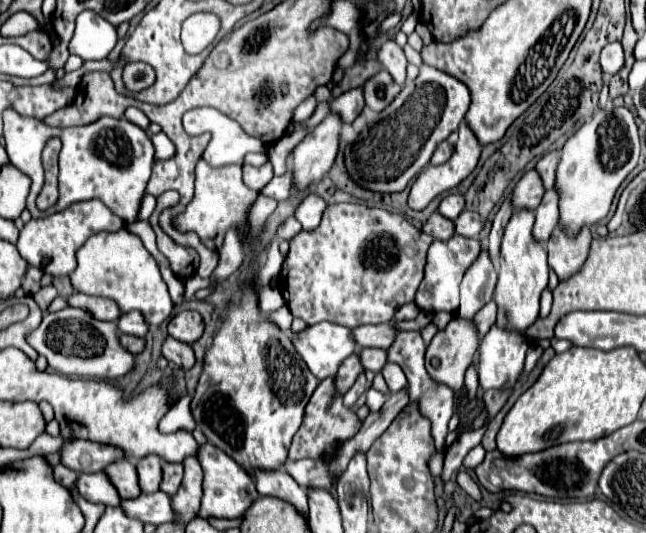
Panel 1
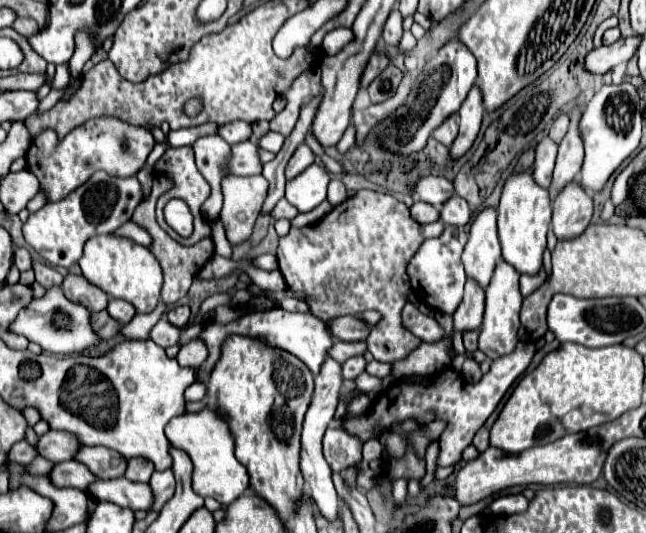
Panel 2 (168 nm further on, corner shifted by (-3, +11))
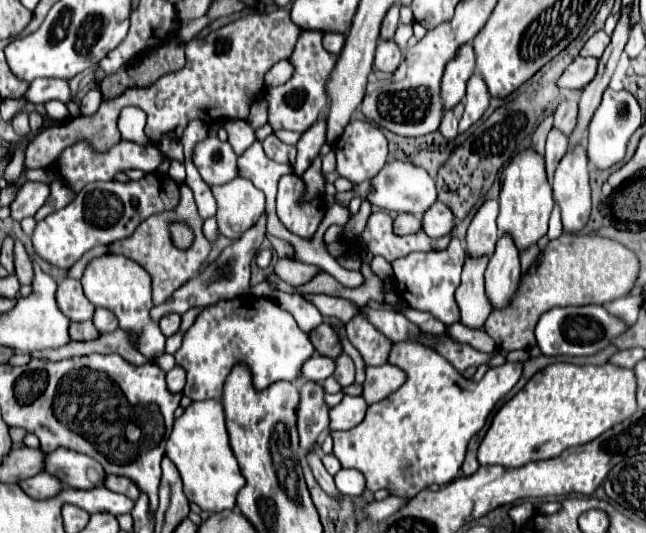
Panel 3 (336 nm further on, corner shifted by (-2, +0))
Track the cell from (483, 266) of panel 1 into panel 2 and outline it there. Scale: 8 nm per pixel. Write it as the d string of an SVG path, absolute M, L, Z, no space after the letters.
M487 208L473 220L469 230L469 242L463 250L465 274L485 290L499 260L501 246L497 238L497 212Z

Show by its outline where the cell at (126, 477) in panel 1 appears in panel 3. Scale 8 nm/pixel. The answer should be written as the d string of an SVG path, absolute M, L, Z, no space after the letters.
M58 447L44 455L44 471L72 489L92 489L104 483L104 469L84 453Z

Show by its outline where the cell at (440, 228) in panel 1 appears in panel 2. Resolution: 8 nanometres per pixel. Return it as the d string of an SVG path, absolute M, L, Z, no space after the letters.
M415 202L411 206L411 216L419 222L419 224L429 224L429 222L437 222L441 218L439 210L433 208L431 204L427 202Z

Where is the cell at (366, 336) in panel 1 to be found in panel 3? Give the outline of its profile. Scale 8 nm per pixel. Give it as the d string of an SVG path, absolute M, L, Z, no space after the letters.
M328 323L318 325L314 331L308 333L308 337L310 337L316 353L320 353L320 355L336 359L336 355L342 351L338 337L336 337L336 333L332 331L332 327Z

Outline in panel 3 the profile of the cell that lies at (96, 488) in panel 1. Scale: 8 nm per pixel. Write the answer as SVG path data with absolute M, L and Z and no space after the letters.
M38 473L32 479L24 479L18 485L32 499L46 499L46 497L60 493L60 489L62 489L60 483L56 483L56 479L52 479L52 475L44 475L44 473Z

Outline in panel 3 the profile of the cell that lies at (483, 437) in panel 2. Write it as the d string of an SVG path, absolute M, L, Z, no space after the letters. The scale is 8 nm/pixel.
M476 435L470 443L468 443L468 449L466 449L466 457L464 457L464 463L462 463L462 473L468 477L472 475L480 465L476 461L476 449L478 449L478 443L480 443L480 437Z

